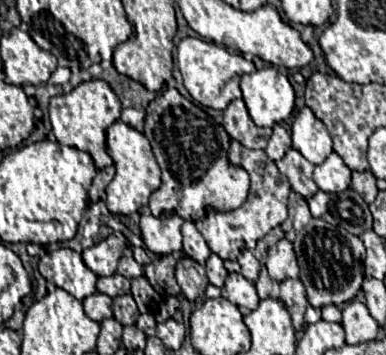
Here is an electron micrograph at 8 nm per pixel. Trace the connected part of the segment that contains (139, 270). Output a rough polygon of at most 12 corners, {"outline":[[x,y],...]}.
{"outline":[[132,255],[120,259],[118,273],[126,279],[142,277],[144,267]]}

